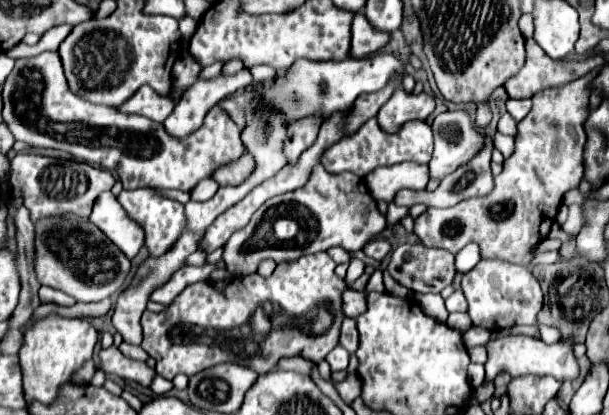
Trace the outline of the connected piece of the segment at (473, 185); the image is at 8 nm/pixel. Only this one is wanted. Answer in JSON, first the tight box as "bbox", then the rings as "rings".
{"bbox":[393,144,493,208],"rings":[[[487,144],[485,150],[481,150],[471,162],[459,166],[451,176],[445,176],[439,186],[435,190],[399,190],[393,198],[393,202],[397,206],[405,206],[411,208],[415,204],[425,204],[427,208],[435,206],[435,208],[451,208],[467,198],[475,198],[475,196],[487,196],[493,190],[493,176],[489,170],[489,162],[491,162],[491,144]]]}

